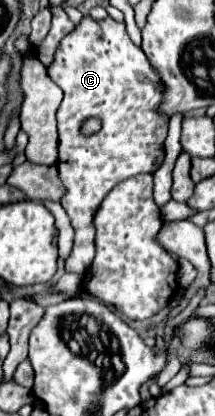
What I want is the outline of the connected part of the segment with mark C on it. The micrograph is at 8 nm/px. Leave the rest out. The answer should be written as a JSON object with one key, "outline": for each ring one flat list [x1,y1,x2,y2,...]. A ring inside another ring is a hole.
{"outline":[[84,16,84,20,76,26,76,30,60,42,54,54,54,62,48,68,48,76,64,92,64,100,58,108,58,134,60,134,58,170,66,192,60,198,60,204,68,212,74,228,74,246,66,260,66,272,84,274,96,256,94,216,102,200,122,180,128,180,136,174,154,174,164,162,166,156,164,140,168,136,168,116,160,114,160,104,164,102,164,84,160,82,160,74,152,66,144,50,130,40,124,22,116,22,110,16,102,22],[86,118,100,118,102,130,92,136,82,136,80,124]]}

